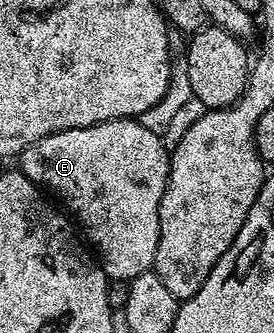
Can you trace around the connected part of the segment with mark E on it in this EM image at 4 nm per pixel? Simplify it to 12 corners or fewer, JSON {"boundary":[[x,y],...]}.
{"boundary":[[135,119],[19,154],[108,282],[152,272],[171,154]]}

